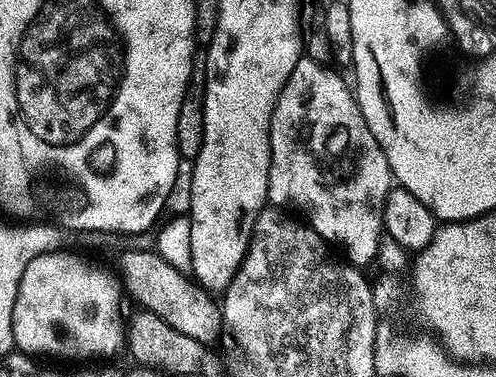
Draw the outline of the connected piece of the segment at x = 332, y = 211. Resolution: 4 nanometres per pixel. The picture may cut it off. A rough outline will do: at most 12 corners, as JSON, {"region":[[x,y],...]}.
{"region":[[301,56],[268,201],[372,265],[394,178],[355,92]]}

